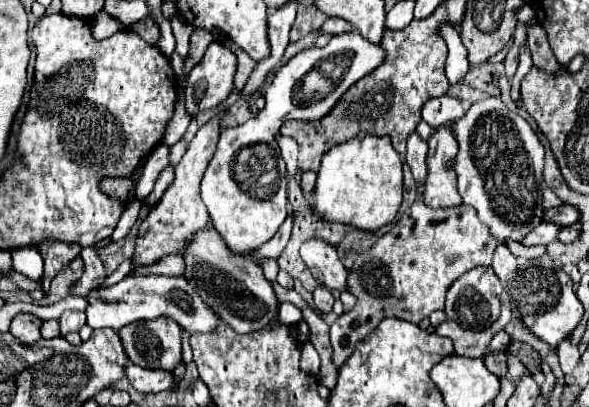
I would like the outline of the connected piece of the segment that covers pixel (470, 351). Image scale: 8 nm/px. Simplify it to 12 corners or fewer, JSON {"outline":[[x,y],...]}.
{"outline":[[510,309],[478,333],[454,321],[438,325],[436,333],[452,339],[462,357],[482,357],[488,343],[510,323]]}

